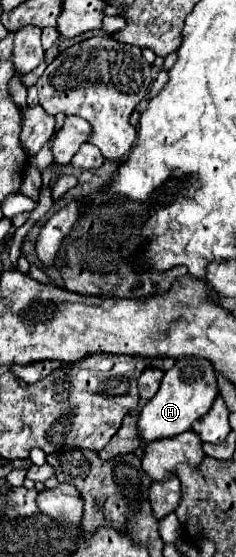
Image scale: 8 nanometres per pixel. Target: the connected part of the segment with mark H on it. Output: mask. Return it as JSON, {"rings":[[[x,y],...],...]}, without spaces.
{"rings":[[[197,356],[179,358],[173,368],[165,370],[161,388],[141,410],[139,434],[143,438],[143,446],[147,442],[153,442],[153,440],[159,440],[165,436],[177,436],[185,430],[191,430],[193,422],[209,412],[217,394],[219,394],[217,372],[209,360],[197,358]]]}

